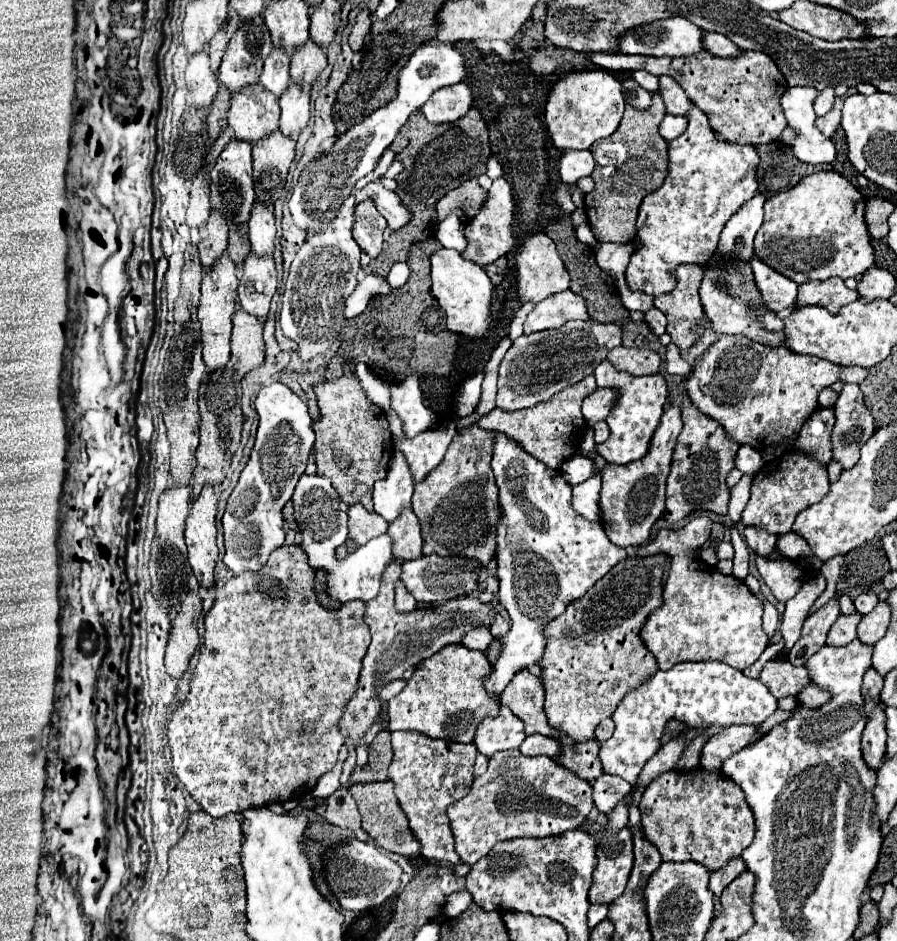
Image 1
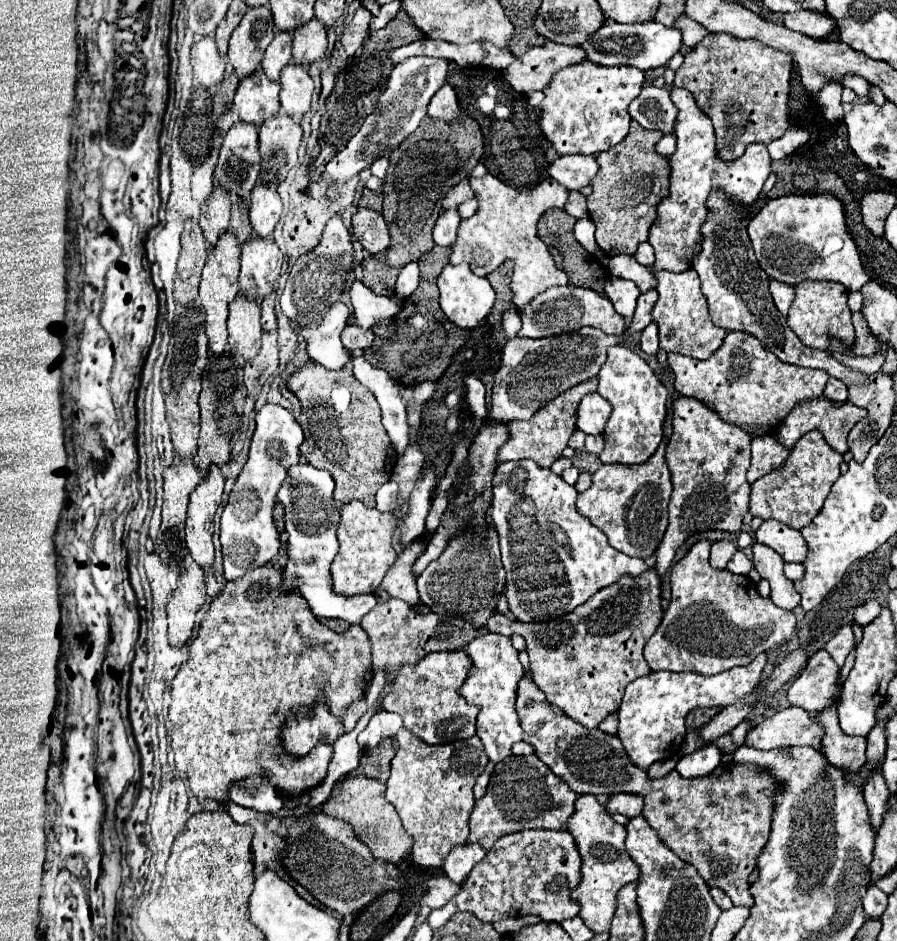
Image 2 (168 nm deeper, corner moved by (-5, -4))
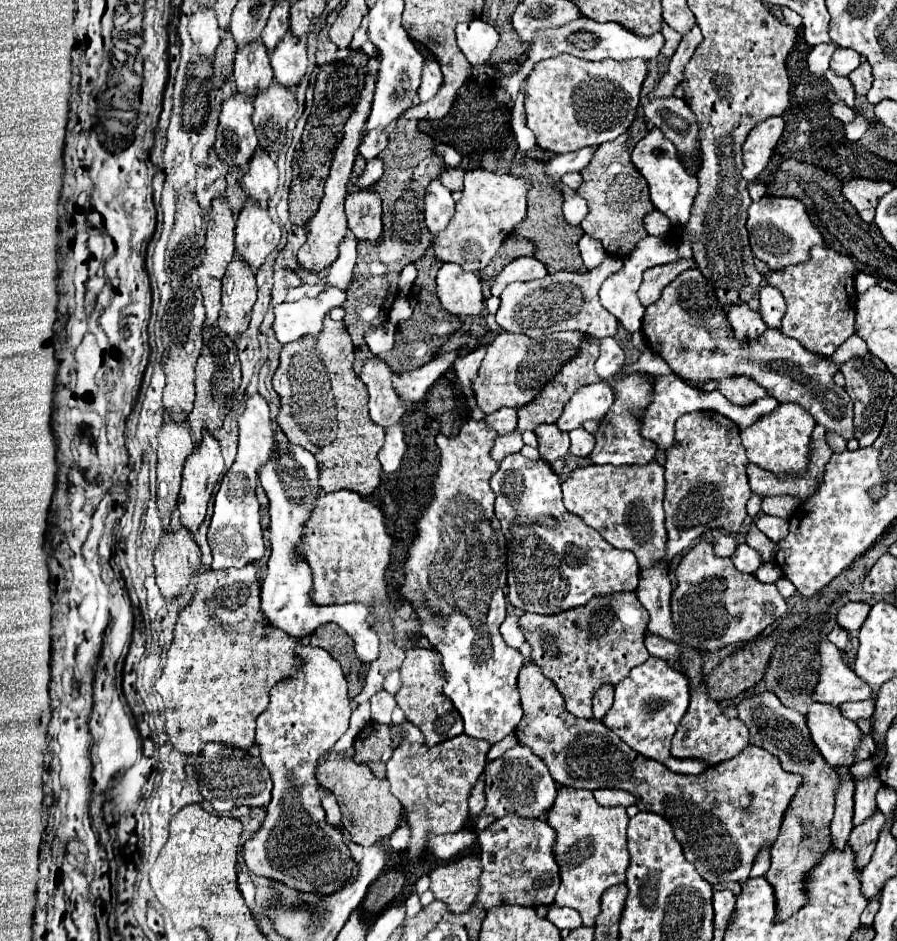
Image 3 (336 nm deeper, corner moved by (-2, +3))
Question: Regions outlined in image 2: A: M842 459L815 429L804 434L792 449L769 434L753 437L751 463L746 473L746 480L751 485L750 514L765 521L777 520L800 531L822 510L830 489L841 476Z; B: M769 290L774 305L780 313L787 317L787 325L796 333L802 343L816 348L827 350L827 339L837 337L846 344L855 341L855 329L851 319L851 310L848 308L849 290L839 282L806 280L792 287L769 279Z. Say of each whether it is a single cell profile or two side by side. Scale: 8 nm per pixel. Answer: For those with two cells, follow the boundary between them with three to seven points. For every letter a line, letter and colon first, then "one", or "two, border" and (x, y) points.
A: two, border (790, 449), (785, 460), (780, 465), (761, 475), (750, 484)
B: two, border (795, 287), (795, 296), (789, 305), (787, 316)

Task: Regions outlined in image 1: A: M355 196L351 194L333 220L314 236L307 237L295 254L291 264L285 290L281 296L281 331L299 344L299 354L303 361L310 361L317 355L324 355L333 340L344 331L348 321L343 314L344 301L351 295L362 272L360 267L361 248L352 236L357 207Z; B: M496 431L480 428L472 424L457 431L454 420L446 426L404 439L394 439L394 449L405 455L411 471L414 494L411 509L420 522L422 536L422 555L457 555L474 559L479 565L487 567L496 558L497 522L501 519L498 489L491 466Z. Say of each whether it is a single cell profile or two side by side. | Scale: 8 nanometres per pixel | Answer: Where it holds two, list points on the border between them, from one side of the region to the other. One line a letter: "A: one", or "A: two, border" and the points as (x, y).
A: one
B: two, border (458, 431), (452, 437), (440, 462), (422, 480), (414, 484)

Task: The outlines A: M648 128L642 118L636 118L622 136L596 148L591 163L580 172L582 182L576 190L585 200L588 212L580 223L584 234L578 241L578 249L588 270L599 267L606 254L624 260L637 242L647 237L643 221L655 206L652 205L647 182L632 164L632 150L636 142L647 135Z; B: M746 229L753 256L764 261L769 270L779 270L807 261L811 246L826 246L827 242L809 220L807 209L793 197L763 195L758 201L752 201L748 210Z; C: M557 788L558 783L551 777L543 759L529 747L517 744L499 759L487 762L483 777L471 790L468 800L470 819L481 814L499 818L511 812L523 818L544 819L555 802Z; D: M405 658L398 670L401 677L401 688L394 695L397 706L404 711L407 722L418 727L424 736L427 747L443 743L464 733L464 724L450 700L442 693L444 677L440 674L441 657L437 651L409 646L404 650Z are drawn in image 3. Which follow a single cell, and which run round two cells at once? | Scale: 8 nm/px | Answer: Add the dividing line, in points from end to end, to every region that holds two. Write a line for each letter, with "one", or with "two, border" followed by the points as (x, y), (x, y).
A: two, border (584, 234), (588, 234), (598, 240), (606, 253)
B: one
C: two, border (482, 778), (485, 797), (482, 813)
D: one

